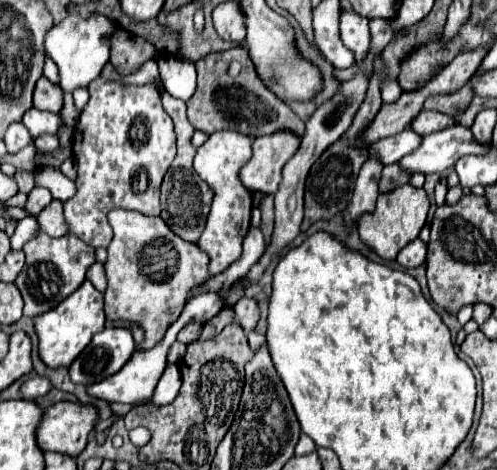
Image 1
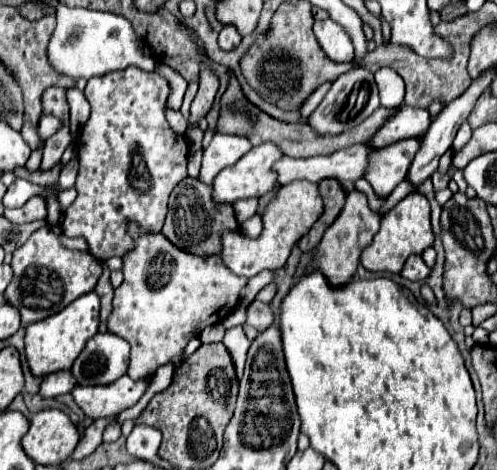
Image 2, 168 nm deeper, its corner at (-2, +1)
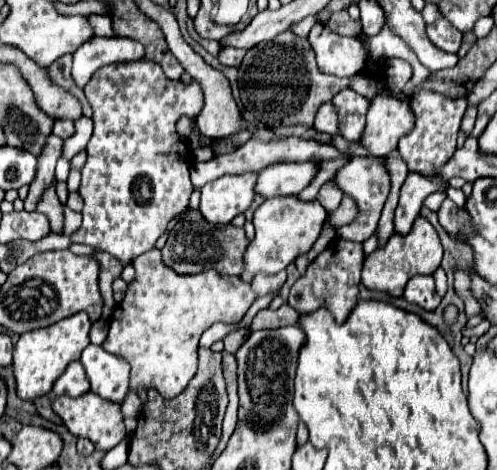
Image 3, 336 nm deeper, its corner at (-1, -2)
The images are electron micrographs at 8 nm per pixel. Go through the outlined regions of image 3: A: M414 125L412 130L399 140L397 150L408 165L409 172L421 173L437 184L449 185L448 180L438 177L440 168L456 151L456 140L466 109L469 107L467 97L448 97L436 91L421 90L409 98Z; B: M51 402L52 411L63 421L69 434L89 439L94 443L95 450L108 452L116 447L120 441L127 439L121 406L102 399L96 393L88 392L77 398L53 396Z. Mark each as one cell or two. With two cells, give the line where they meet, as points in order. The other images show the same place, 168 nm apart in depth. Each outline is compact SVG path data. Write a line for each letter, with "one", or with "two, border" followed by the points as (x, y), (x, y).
A: one
B: one

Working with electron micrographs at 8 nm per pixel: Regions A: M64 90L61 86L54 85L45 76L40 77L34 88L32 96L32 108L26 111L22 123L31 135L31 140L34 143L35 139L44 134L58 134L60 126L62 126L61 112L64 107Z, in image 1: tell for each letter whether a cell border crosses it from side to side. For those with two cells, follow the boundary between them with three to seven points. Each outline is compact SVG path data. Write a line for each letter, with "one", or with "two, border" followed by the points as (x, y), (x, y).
A: two, border (32, 108), (46, 110), (60, 117)

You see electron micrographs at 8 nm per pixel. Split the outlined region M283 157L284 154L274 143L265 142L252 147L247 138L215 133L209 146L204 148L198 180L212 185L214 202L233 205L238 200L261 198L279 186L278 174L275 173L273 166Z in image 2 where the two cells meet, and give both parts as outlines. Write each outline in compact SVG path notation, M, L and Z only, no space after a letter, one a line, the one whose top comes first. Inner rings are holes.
M215 133L209 146L204 148L198 180L213 185L214 178L221 170L238 162L251 148L251 142L247 138Z
M265 142L258 146L252 147L247 154L239 158L238 162L221 170L213 181L213 198L214 202L226 202L235 204L238 200L248 199L251 197L261 198L264 194L268 194L275 187L278 187L278 174L273 168L274 164L281 160L284 154L271 142Z

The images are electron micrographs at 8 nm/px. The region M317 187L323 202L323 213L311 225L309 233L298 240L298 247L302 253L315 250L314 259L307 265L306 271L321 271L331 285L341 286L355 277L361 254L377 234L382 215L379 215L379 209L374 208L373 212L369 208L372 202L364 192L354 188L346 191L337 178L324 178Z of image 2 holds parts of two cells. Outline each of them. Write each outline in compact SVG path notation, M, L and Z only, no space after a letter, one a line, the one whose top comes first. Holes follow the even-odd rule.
M324 178L317 183L319 194L323 202L323 213L311 225L308 234L304 234L298 240L298 247L302 253L315 250L324 236L324 232L333 225L333 221L339 216L347 199L348 191L337 178Z
M354 188L348 191L343 209L333 221L333 225L324 232L321 242L316 246L314 259L307 265L306 271L321 271L333 286L349 283L349 280L355 277L363 250L373 241L373 236L377 234L381 225L382 215L379 215L379 209L374 208L373 212L369 208L371 203L364 192Z

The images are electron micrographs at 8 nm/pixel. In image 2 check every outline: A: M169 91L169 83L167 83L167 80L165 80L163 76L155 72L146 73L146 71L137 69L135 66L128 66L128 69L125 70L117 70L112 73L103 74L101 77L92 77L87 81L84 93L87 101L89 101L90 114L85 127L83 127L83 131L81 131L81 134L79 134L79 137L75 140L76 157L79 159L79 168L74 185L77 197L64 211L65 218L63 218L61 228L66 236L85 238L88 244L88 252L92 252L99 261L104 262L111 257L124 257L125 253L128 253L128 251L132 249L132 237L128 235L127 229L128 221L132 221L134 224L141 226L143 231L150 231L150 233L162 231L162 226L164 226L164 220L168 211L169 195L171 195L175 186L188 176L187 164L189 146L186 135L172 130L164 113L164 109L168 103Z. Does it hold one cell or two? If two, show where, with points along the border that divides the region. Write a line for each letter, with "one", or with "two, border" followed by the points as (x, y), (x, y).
A: one

